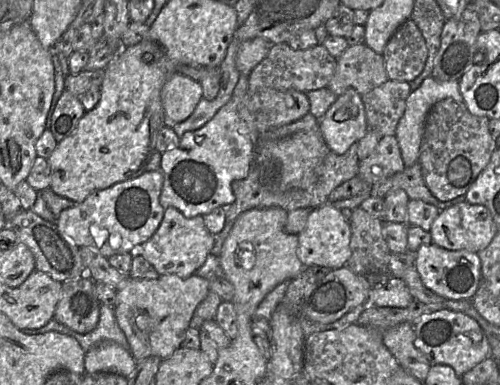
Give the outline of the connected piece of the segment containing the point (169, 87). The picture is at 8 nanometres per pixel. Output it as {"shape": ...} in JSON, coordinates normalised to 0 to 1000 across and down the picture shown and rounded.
{"shape":[[[350,187],[330,210],[322,234],[330,322],[346,327],[374,309],[406,252],[400,216]]]}

